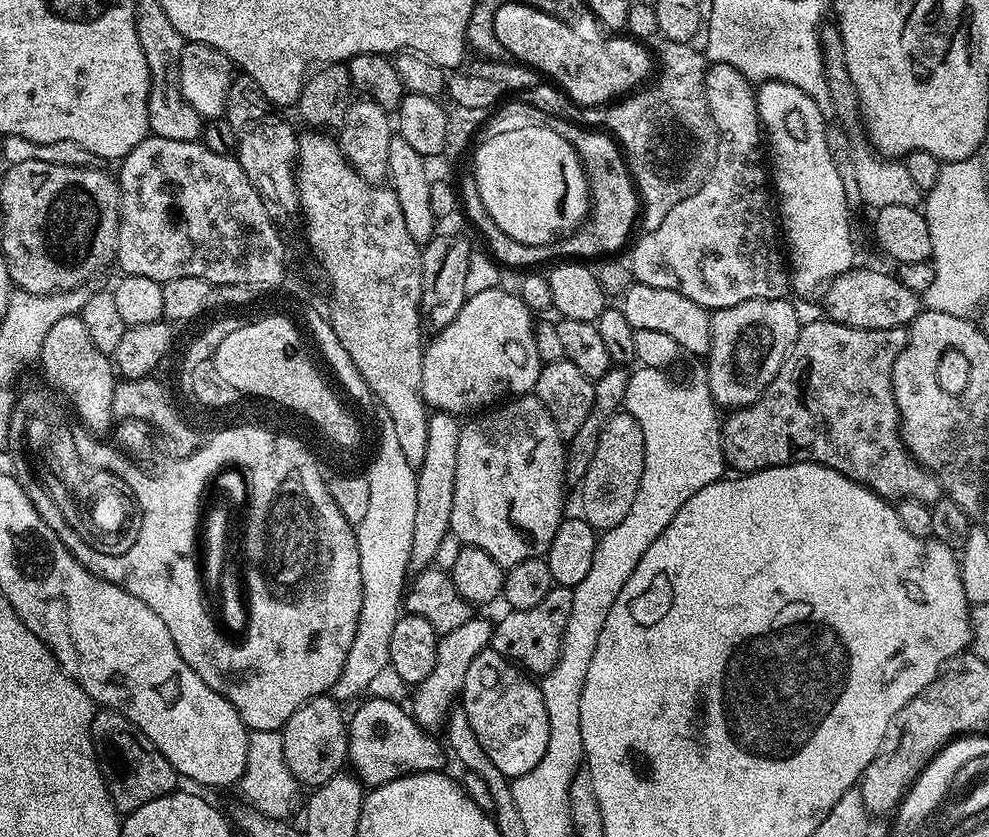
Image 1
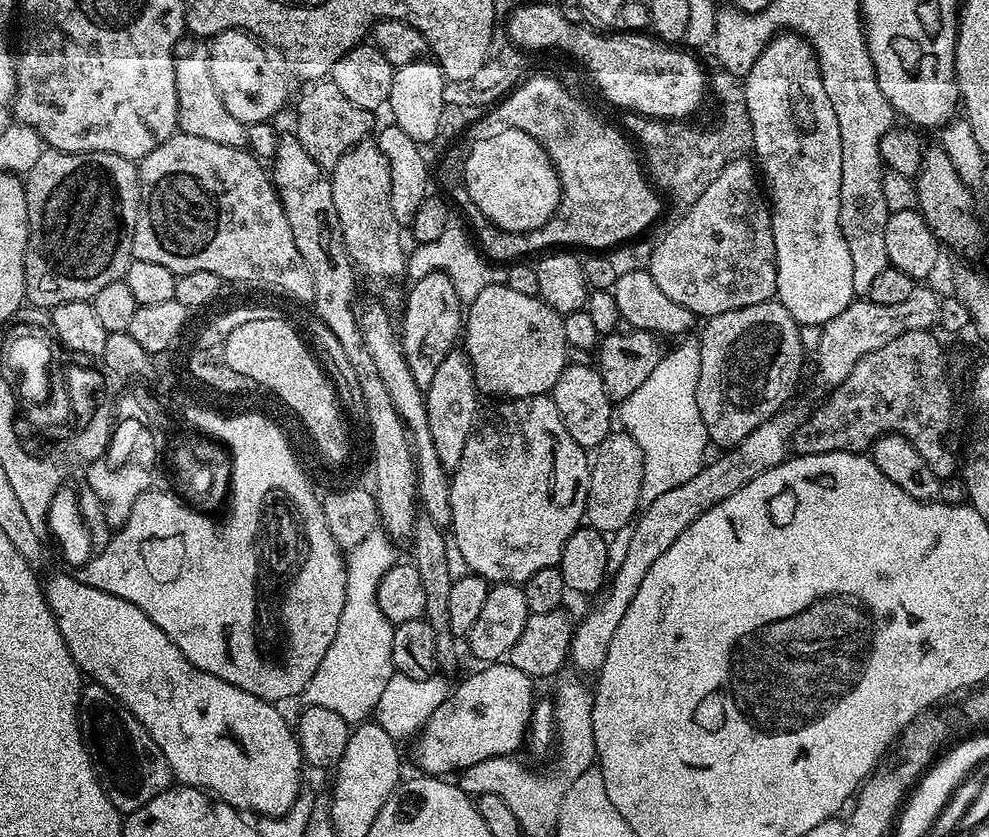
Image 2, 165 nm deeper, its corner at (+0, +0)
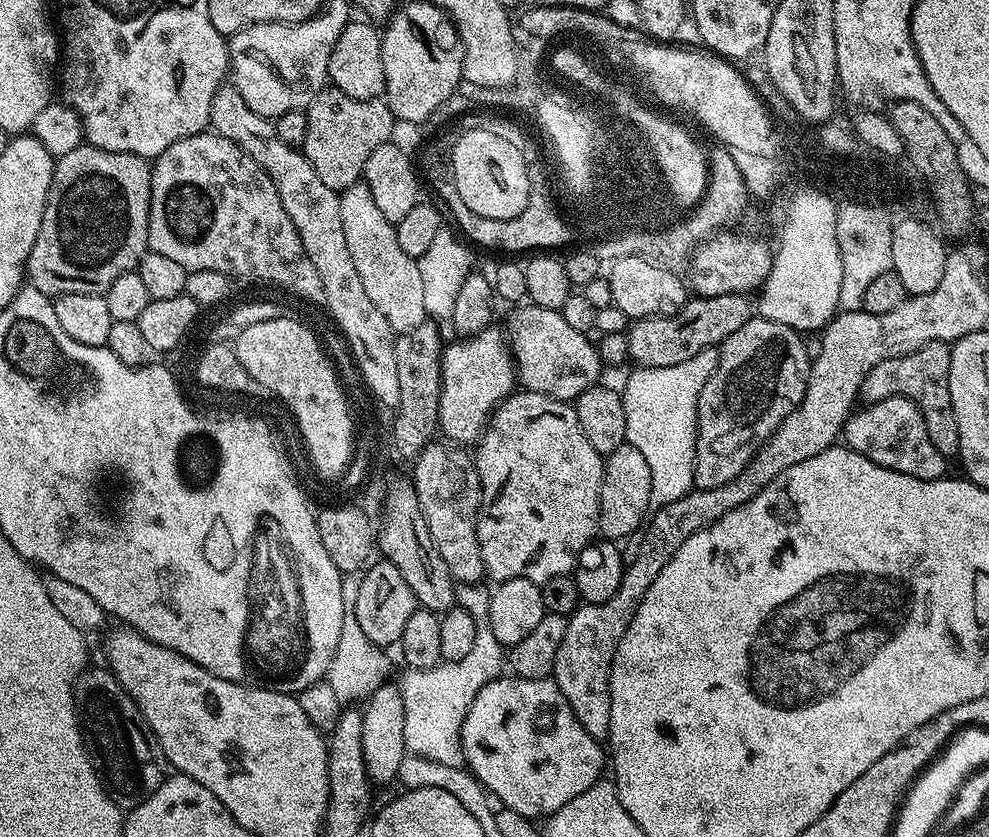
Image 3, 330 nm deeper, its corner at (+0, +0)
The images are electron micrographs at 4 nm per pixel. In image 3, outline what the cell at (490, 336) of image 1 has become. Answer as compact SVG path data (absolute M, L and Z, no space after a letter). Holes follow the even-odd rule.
M531 302L517 307L508 320L506 339L516 365L516 379L521 389L537 392L555 400L574 402L601 379L600 355L593 341L574 330L555 308L543 308Z

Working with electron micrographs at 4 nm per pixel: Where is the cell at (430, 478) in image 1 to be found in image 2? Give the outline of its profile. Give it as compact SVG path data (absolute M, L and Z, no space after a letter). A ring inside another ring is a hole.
M453 350L446 354L424 393L426 414L430 418L430 438L434 438L434 450L438 450L438 458L442 458L442 466L446 469L455 470L458 462L462 462L462 450L466 450L466 442L478 423L476 396L478 389L467 351Z

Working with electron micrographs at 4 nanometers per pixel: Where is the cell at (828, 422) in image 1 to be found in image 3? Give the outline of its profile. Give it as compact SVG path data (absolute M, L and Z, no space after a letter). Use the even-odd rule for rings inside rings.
M935 340L926 346L922 346L918 350L914 350L910 354L902 354L898 358L886 358L886 362L878 362L878 366L874 366L874 370L870 370L870 374L866 374L866 378L860 387L859 395L859 399L863 401L864 404L882 402L882 398L890 398L891 396L901 396L910 402L914 402L914 406L918 406L918 410L926 422L926 430L930 434L930 442L934 442L936 449L938 449L945 458L960 455L958 418L954 418L954 402L950 402L951 353L952 349L945 341Z

